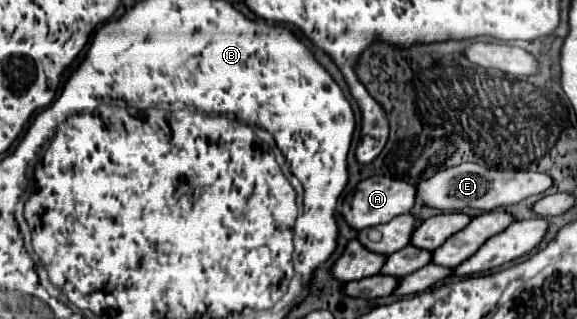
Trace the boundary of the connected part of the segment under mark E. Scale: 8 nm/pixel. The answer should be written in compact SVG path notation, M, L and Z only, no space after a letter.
M461 163L455 167L447 167L437 171L433 177L417 183L417 201L427 207L439 209L441 213L455 213L467 207L479 211L493 211L503 205L519 203L531 195L545 193L551 187L551 179L545 173L531 173L531 171L497 171L487 169L477 163Z

